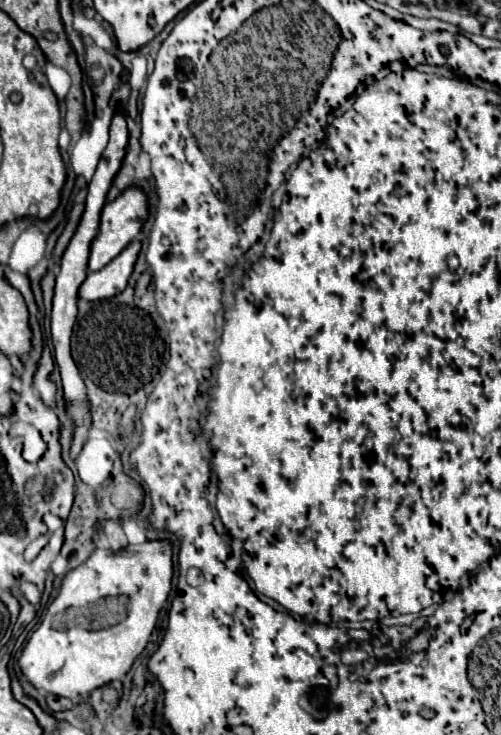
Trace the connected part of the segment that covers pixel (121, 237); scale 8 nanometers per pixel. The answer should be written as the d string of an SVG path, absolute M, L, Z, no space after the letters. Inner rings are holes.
M136 186L126 188L116 200L108 202L102 210L102 220L100 220L100 232L92 242L92 252L90 252L90 270L100 270L104 268L112 258L116 258L142 230L144 222L148 220L148 192Z

